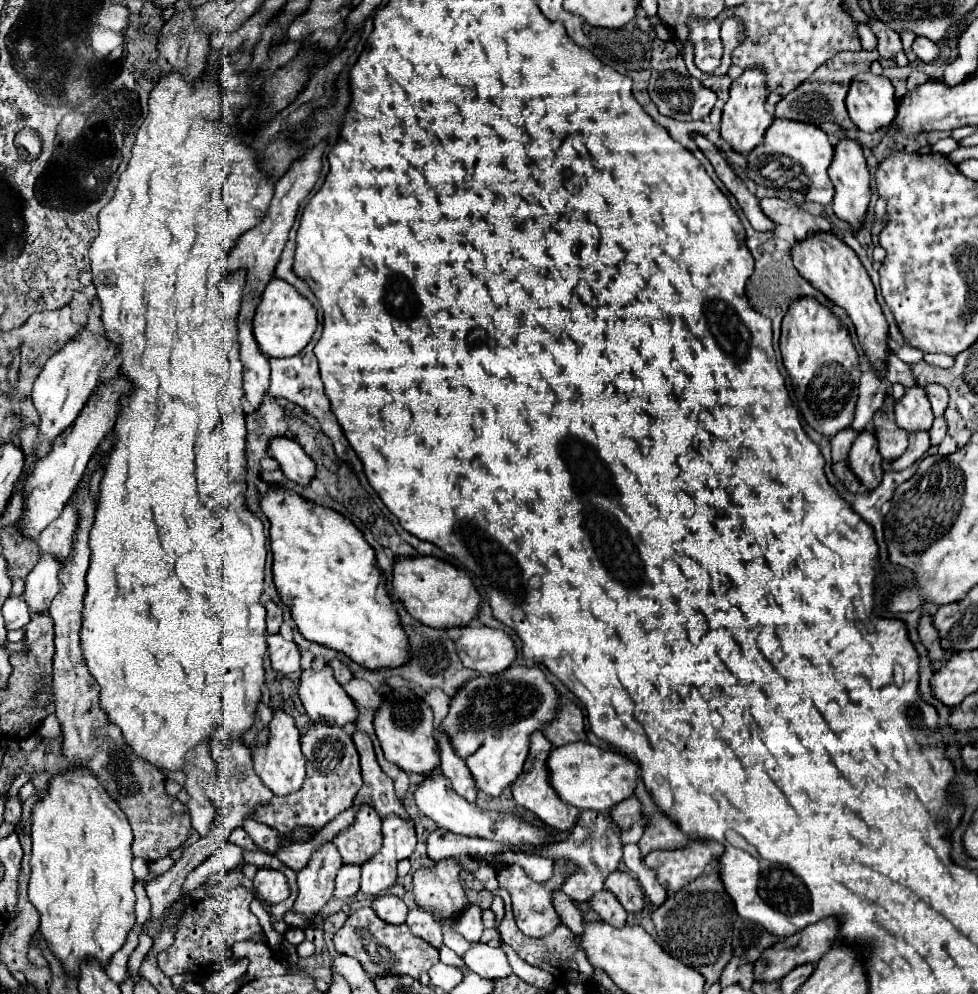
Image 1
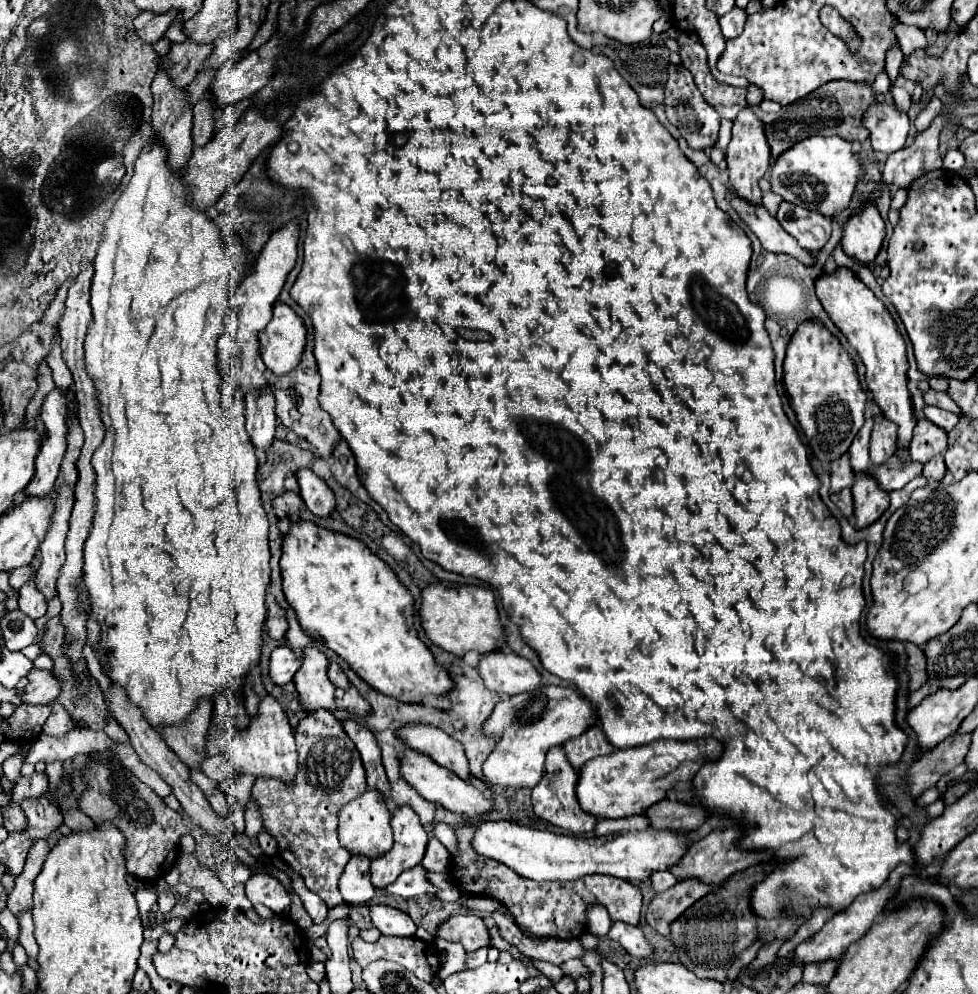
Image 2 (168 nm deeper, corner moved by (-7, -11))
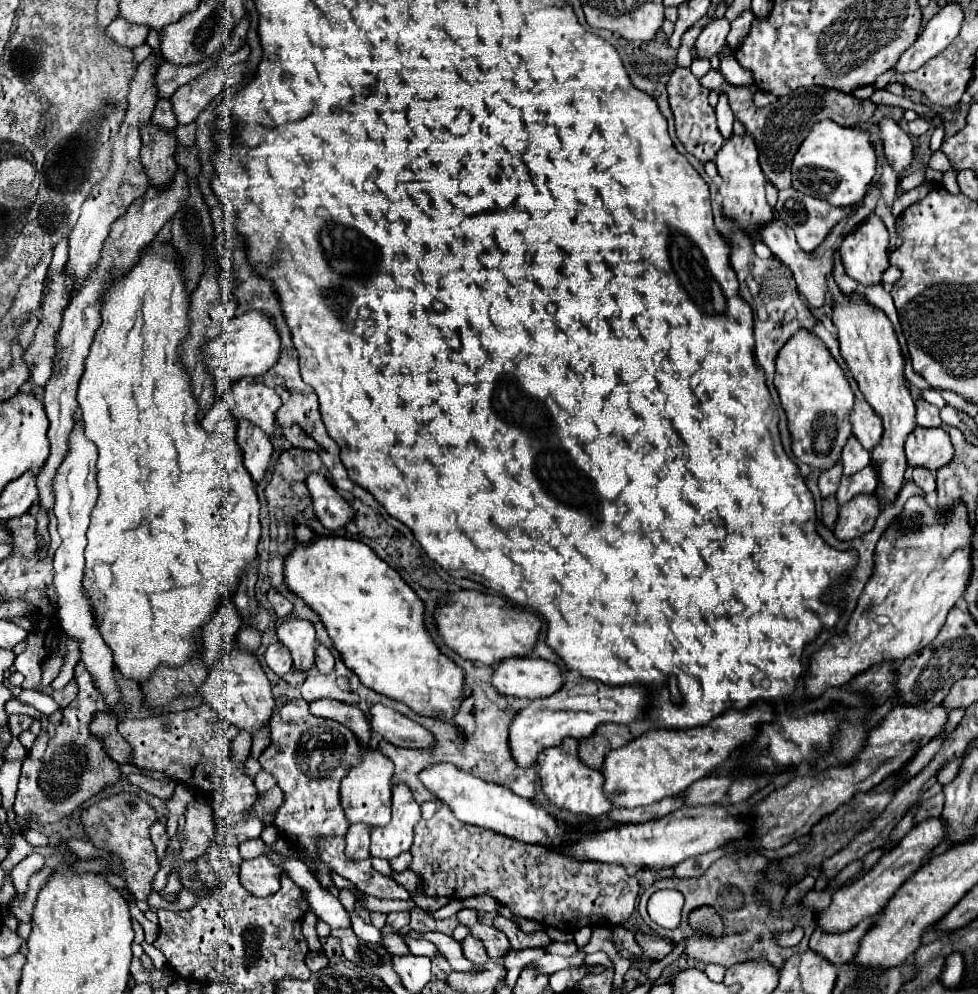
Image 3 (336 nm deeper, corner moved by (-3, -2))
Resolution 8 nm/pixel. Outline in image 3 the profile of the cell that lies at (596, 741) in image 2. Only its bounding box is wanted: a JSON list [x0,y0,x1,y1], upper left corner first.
[579,724,633,770]

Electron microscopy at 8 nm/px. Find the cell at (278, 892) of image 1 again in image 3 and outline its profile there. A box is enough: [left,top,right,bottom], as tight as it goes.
[239,856,281,898]

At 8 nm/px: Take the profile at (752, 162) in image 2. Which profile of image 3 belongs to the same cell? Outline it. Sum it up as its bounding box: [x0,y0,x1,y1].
[715,134,773,232]

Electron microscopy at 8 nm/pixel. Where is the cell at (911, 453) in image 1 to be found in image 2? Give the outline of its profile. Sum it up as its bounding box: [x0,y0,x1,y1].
[869,455,923,493]

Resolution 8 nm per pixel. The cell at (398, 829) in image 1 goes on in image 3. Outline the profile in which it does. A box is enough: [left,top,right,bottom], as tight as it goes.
[371,784,421,860]

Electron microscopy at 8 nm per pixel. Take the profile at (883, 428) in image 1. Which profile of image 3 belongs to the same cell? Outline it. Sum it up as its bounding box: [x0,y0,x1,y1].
[851,402,883,450]

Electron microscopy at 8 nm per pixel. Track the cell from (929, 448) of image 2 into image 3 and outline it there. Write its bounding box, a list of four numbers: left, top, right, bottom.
[905,426,953,470]

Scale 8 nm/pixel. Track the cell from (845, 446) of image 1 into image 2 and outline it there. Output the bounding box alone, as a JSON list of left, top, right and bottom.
[829,455,855,493]

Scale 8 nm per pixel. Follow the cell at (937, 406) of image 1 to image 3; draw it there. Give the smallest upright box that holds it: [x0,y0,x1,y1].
[915,398,941,428]

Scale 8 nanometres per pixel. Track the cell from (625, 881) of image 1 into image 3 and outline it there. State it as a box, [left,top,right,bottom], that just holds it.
[409,804,639,932]

